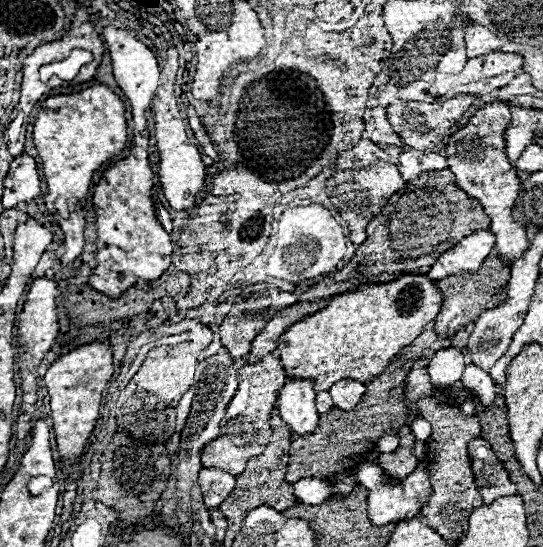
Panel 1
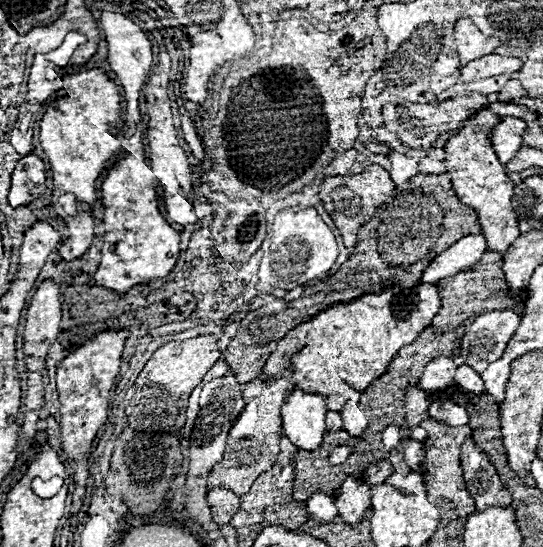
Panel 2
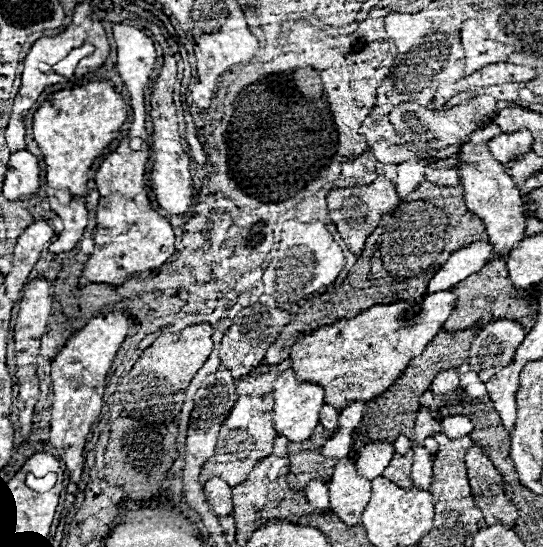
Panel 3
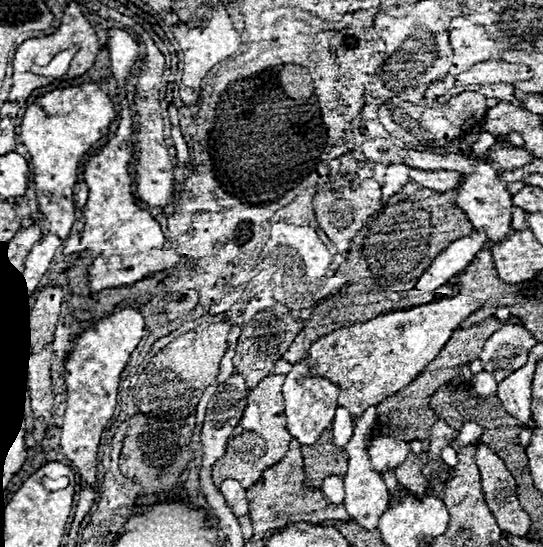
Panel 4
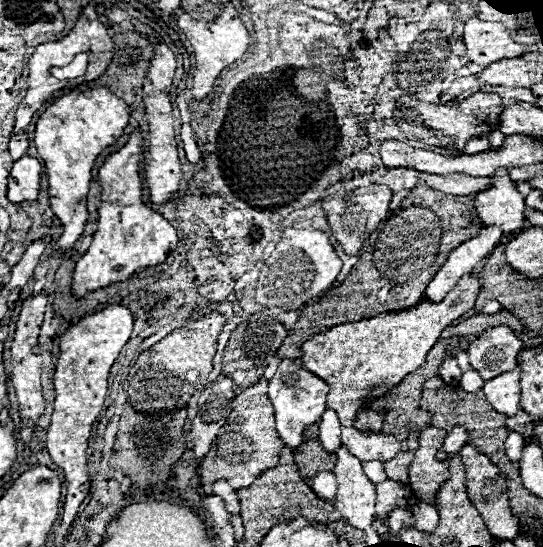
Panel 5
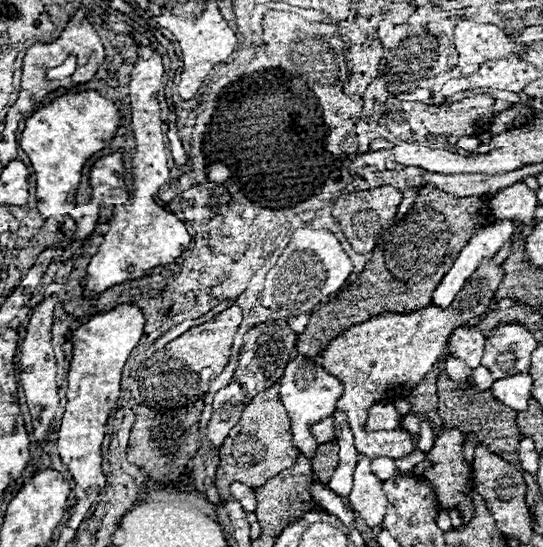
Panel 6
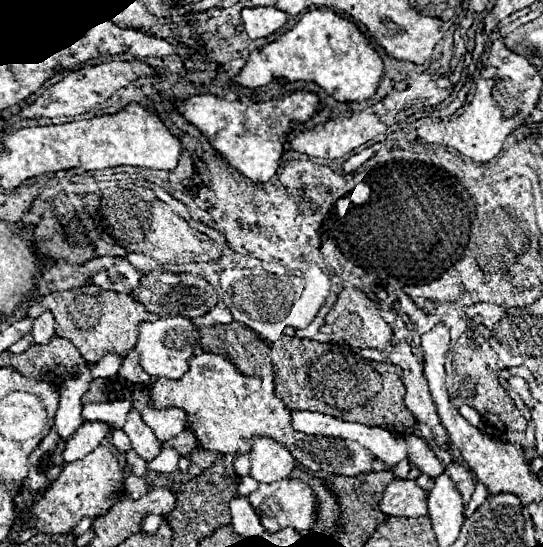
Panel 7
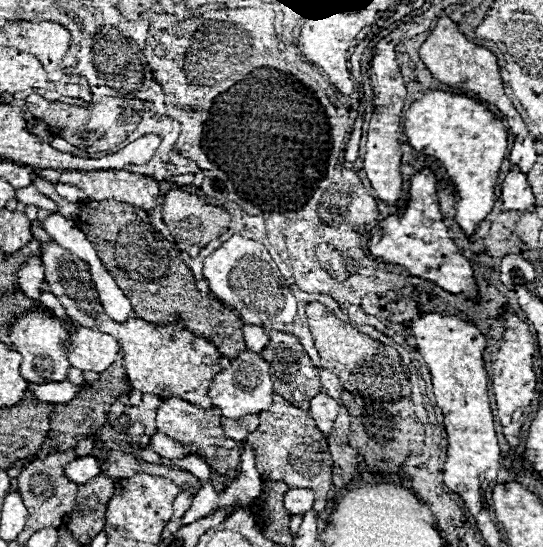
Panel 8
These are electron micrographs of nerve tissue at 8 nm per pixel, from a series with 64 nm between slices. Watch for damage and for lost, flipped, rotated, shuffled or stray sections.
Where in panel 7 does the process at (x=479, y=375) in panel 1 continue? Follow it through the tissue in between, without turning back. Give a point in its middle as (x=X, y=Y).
(x=246, y=485)

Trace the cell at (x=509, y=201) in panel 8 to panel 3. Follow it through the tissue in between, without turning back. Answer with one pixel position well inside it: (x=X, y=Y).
(x=23, y=169)

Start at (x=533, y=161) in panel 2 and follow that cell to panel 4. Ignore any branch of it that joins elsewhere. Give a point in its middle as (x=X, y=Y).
(x=507, y=158)

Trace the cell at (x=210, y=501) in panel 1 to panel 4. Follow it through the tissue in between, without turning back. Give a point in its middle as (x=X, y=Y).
(x=231, y=490)

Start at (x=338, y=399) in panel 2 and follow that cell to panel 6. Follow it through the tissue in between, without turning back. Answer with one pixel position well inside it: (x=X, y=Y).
(x=377, y=361)

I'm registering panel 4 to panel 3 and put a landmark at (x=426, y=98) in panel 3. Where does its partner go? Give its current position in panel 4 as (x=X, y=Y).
(x=413, y=97)

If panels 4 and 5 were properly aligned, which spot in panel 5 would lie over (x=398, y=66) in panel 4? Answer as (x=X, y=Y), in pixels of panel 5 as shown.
(x=411, y=67)

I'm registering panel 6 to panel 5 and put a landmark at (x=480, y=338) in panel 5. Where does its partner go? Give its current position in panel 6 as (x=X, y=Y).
(x=492, y=337)

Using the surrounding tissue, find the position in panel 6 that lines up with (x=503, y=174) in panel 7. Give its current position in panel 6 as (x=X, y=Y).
(x=253, y=30)

